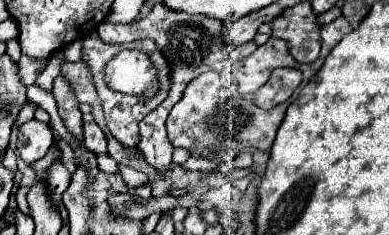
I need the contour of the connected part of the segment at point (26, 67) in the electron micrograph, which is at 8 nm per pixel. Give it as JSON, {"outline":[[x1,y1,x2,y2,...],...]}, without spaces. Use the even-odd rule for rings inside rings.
{"outline":[[22,55,20,63,18,63,18,79,24,87,30,87,34,81,36,81,36,75,42,71,42,67,46,65,48,59,42,59,42,61,34,61,34,59,28,59,26,55]]}

